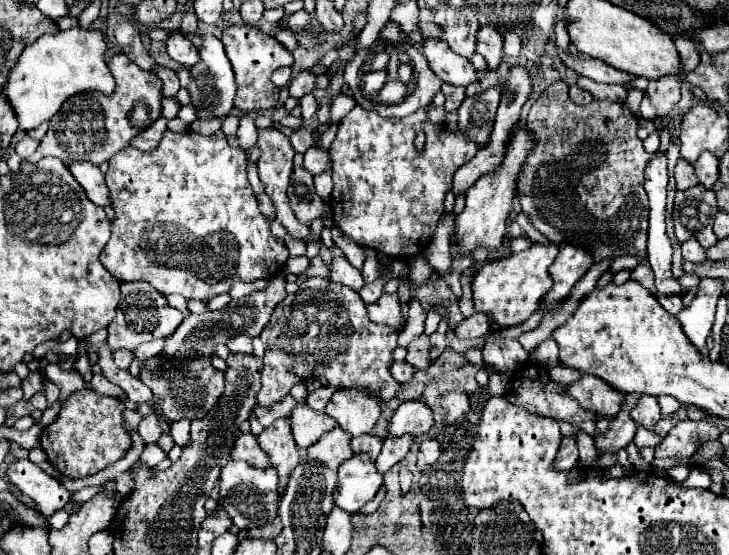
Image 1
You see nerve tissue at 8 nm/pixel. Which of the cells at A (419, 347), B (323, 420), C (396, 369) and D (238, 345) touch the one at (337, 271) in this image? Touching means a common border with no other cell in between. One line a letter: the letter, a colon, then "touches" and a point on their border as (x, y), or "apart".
A: apart
B: apart
C: apart
D: apart

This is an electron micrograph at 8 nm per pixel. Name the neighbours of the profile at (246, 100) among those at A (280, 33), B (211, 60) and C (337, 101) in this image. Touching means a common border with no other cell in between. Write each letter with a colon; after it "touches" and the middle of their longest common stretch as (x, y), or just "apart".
A: touches (280, 43)
B: touches (232, 70)
C: apart

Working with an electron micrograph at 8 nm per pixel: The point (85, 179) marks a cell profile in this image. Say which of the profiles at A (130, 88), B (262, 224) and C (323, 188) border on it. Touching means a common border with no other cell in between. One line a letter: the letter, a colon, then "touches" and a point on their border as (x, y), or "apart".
A: touches (83, 161)
B: touches (108, 190)
C: apart

